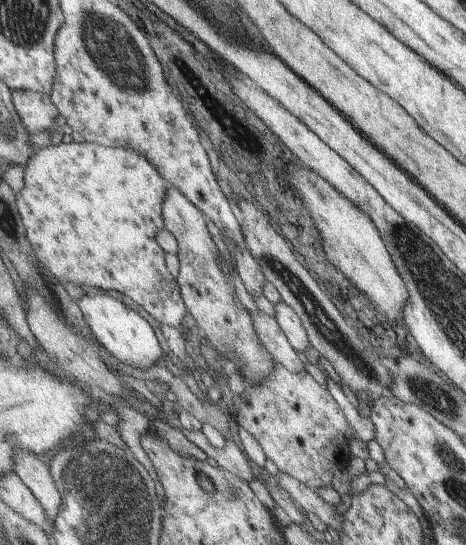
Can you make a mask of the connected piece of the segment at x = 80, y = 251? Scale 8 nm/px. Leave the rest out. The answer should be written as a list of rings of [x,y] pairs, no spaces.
[[[73,142],[70,144],[50,145],[43,149],[38,149],[29,162],[25,173],[25,187],[18,193],[19,207],[29,234],[29,241],[36,251],[39,264],[46,267],[60,282],[74,282],[76,286],[87,287],[89,291],[96,291],[99,288],[102,292],[112,292],[118,290],[120,294],[126,294],[148,311],[161,324],[169,324],[177,329],[181,329],[190,314],[187,302],[185,301],[183,290],[179,281],[166,264],[167,250],[157,239],[158,234],[167,224],[164,216],[164,201],[167,197],[167,190],[170,184],[164,175],[155,167],[155,164],[138,151],[121,149],[118,147],[107,147],[99,143]]]

